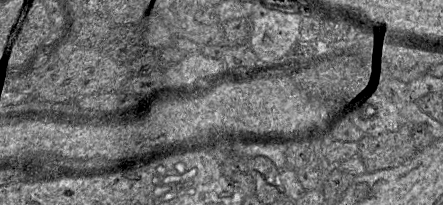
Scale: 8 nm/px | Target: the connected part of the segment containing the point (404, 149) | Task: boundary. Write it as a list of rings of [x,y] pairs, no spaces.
[[[410,125],[378,136],[365,135],[359,142],[359,157],[367,172],[394,168],[405,164],[418,152]]]

